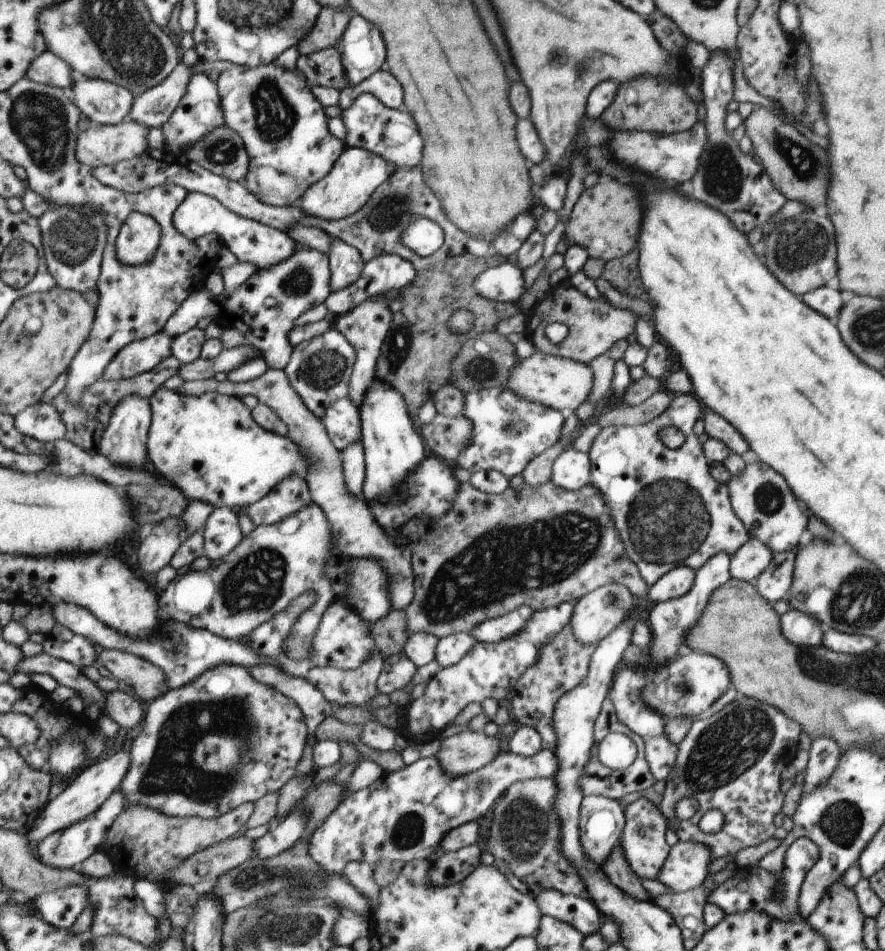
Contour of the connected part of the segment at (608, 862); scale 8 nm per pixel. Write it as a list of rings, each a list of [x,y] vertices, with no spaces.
[[[615,844],[615,848],[611,850],[613,852],[609,852],[609,856],[601,864],[602,872],[607,876],[609,882],[635,900],[649,900],[650,894],[641,887],[640,878],[630,868],[629,862],[623,856],[621,846]]]

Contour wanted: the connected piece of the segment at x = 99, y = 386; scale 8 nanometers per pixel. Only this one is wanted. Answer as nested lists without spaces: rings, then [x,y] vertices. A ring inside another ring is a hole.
[[[171,355],[163,360],[157,368],[135,376],[135,378],[114,381],[108,381],[103,378],[87,390],[79,404],[73,404],[69,400],[67,392],[63,389],[57,396],[53,397],[52,403],[61,412],[61,418],[63,418],[63,422],[67,426],[65,439],[77,446],[83,446],[89,454],[99,454],[101,439],[105,434],[105,430],[107,430],[107,426],[109,426],[109,420],[111,420],[110,414],[113,414],[113,410],[119,406],[119,402],[125,400],[125,398],[129,398],[129,396],[150,398],[157,392],[157,388],[163,386],[164,382],[167,382],[175,374],[179,374],[181,365],[182,362],[176,356]]]

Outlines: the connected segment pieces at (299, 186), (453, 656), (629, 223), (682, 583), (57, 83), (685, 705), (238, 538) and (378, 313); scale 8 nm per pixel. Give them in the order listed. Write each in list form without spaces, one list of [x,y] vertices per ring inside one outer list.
[[[278,64],[247,67],[233,65],[218,78],[219,92],[226,124],[243,137],[250,156],[250,167],[246,187],[267,204],[276,207],[291,207],[303,200],[311,186],[321,182],[342,158],[347,144],[335,136],[329,128],[329,120],[323,104],[315,98],[315,89],[297,69],[285,70]]]
[[[457,632],[455,634],[438,639],[434,659],[439,668],[447,668],[457,664],[459,660],[471,651],[478,641],[468,632]]]
[[[601,176],[595,186],[583,189],[569,212],[563,236],[567,247],[573,244],[583,246],[588,258],[601,258],[604,261],[618,259],[635,246],[641,220],[639,208],[641,208],[639,198],[629,184]]]
[[[678,566],[663,575],[657,582],[649,585],[647,599],[656,603],[679,598],[689,592],[695,580],[694,569]]]
[[[51,51],[45,52],[31,64],[27,77],[37,83],[64,89],[72,89],[75,84],[71,78],[71,66]]]
[[[683,650],[671,660],[671,664],[663,664],[663,666],[661,664],[650,664],[650,666],[652,670],[647,675],[646,687],[643,688],[642,698],[655,712],[662,713],[666,720],[677,719],[679,716],[683,716],[683,718],[699,716],[709,706],[713,706],[725,694],[727,688],[731,686],[730,672],[727,666],[718,657],[707,653]]]
[[[216,507],[203,531],[204,554],[211,562],[233,552],[245,538],[236,509],[229,507]]]
[[[364,300],[361,304],[357,304],[349,314],[340,316],[336,323],[336,328],[339,332],[343,333],[343,336],[347,337],[347,340],[351,341],[354,347],[354,366],[351,371],[351,402],[357,407],[361,404],[365,392],[367,392],[367,386],[371,386],[373,382],[374,371],[376,370],[376,360],[379,356],[379,350],[381,350],[381,342],[385,338],[387,332],[387,326],[391,322],[391,314],[387,304],[383,302],[373,302],[373,300]]]

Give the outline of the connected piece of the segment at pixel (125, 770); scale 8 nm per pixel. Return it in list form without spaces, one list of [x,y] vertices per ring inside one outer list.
[[[118,751],[109,758],[100,760],[86,768],[70,783],[65,792],[56,796],[47,805],[43,816],[38,818],[38,822],[35,822],[33,827],[26,831],[29,842],[42,843],[54,833],[66,831],[73,824],[79,824],[79,822],[87,820],[89,816],[93,816],[106,803],[106,800],[120,788],[122,780],[125,780],[130,772],[131,762],[133,762],[133,757],[130,752]]]

